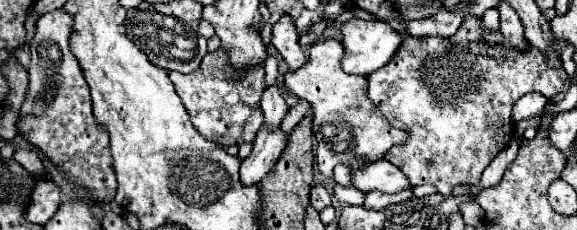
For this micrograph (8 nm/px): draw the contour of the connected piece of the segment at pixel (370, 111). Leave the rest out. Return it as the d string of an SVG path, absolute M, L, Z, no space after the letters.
M317 41L309 47L309 61L297 71L285 75L289 93L299 99L307 99L313 109L313 133L317 139L317 167L325 177L333 177L335 165L343 163L357 171L361 165L369 165L385 157L395 145L405 145L409 135L393 127L377 105L367 97L367 77L349 75L341 67L345 49L339 41Z

